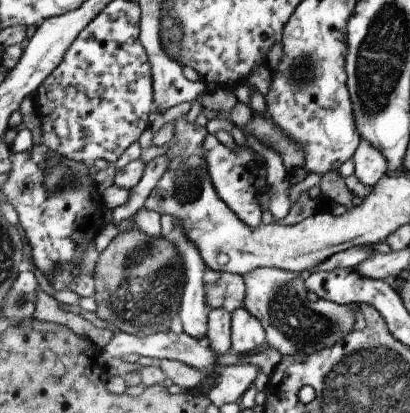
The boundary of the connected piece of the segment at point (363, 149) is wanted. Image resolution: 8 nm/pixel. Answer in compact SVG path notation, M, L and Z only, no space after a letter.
M360 140L354 153L353 175L364 187L372 187L386 171L386 160L367 141Z

